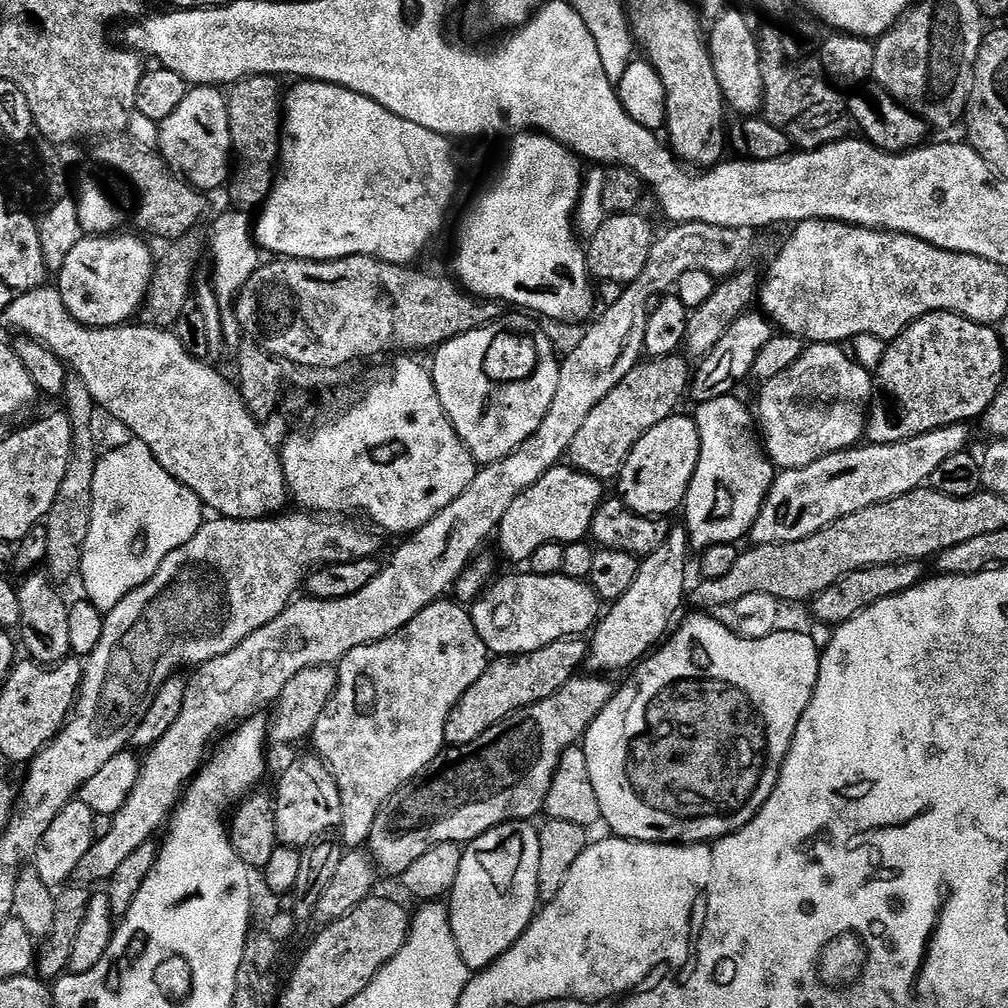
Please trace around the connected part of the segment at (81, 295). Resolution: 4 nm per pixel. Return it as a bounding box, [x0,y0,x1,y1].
[58,234,154,328]

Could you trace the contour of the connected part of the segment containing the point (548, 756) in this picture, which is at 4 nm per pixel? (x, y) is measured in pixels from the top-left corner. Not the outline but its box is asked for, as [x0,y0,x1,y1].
[366,674,617,877]

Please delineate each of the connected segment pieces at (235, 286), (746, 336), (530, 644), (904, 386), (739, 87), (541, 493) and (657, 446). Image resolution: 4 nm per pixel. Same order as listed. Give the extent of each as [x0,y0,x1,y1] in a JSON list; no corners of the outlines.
[[210,212,262,350],[690,310,774,404],[471,574,602,657],[866,312,1006,444],[706,10,764,118],[498,466,606,562],[619,414,700,518]]

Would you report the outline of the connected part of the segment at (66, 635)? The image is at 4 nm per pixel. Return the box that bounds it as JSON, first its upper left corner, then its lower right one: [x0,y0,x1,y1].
[16,570,72,666]

